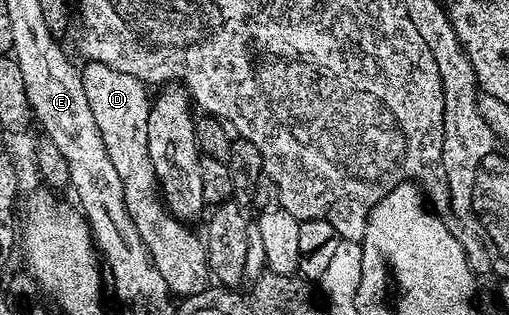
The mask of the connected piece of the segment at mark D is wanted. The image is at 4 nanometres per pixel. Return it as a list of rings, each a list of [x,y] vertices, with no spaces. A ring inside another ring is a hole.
[[[86,62],[80,68],[83,89],[87,89],[87,101],[91,101],[91,113],[95,113],[95,125],[99,125],[99,133],[103,137],[103,145],[107,145],[107,153],[111,157],[111,165],[119,173],[119,181],[123,181],[123,201],[131,221],[135,221],[135,229],[139,229],[139,237],[143,237],[143,245],[147,245],[147,253],[167,281],[170,292],[177,297],[197,294],[210,286],[209,262],[205,252],[202,236],[192,231],[192,226],[171,214],[168,206],[163,204],[161,192],[157,185],[155,169],[151,165],[149,146],[147,145],[147,117],[151,106],[151,95],[148,95],[146,84],[141,83],[131,73],[119,73],[119,69],[111,69],[106,63]]]

